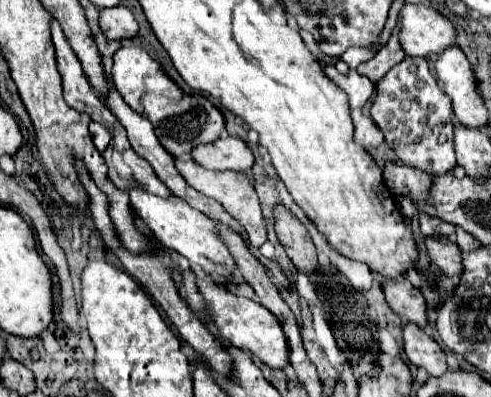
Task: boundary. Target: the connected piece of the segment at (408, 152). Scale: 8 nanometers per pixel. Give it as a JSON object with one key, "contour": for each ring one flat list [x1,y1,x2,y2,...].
{"contour":[[406,57,402,63,394,65,382,77,382,81,376,83,372,119,384,133,388,147,394,149,402,163,418,169,430,169,434,175,442,175,456,165,450,109,452,105,448,95,438,87,426,59]]}

